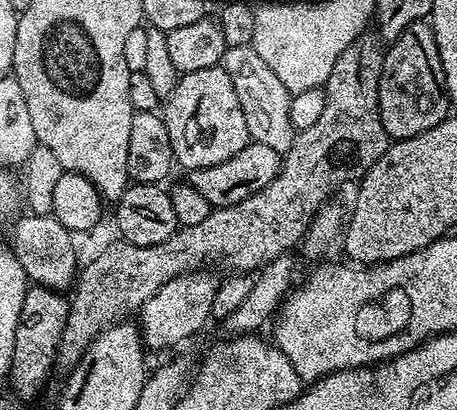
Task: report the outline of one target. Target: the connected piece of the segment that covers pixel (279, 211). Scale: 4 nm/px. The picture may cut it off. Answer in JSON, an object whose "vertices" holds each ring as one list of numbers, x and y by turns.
{"vertices":[[364,32,351,41,349,48,341,52,337,64,333,64,333,72,328,76,325,89,327,103,321,112,317,124,313,128,305,128,295,135,295,142,291,149,282,155,283,167,278,176,253,196,241,200,232,206,217,206,212,209,201,224,180,226,169,239,156,246,138,246,122,240,114,240,91,263,84,265,78,271,77,281,74,283,75,295,70,295,65,320,65,332,59,345,60,367,74,367,79,357,87,350,87,346,103,330,115,325,116,322,126,319,131,309,142,307,152,296,169,280,177,276,206,267,215,256,221,256,228,271,255,272,281,257,282,254,294,251,307,237,307,229,324,202,332,197,330,186,338,180,339,174,335,165,343,162,343,170,347,174,362,176,367,173,381,156,385,156,389,139,385,132,385,124,381,124,379,111,379,81,383,67,385,46,374,33]]}

